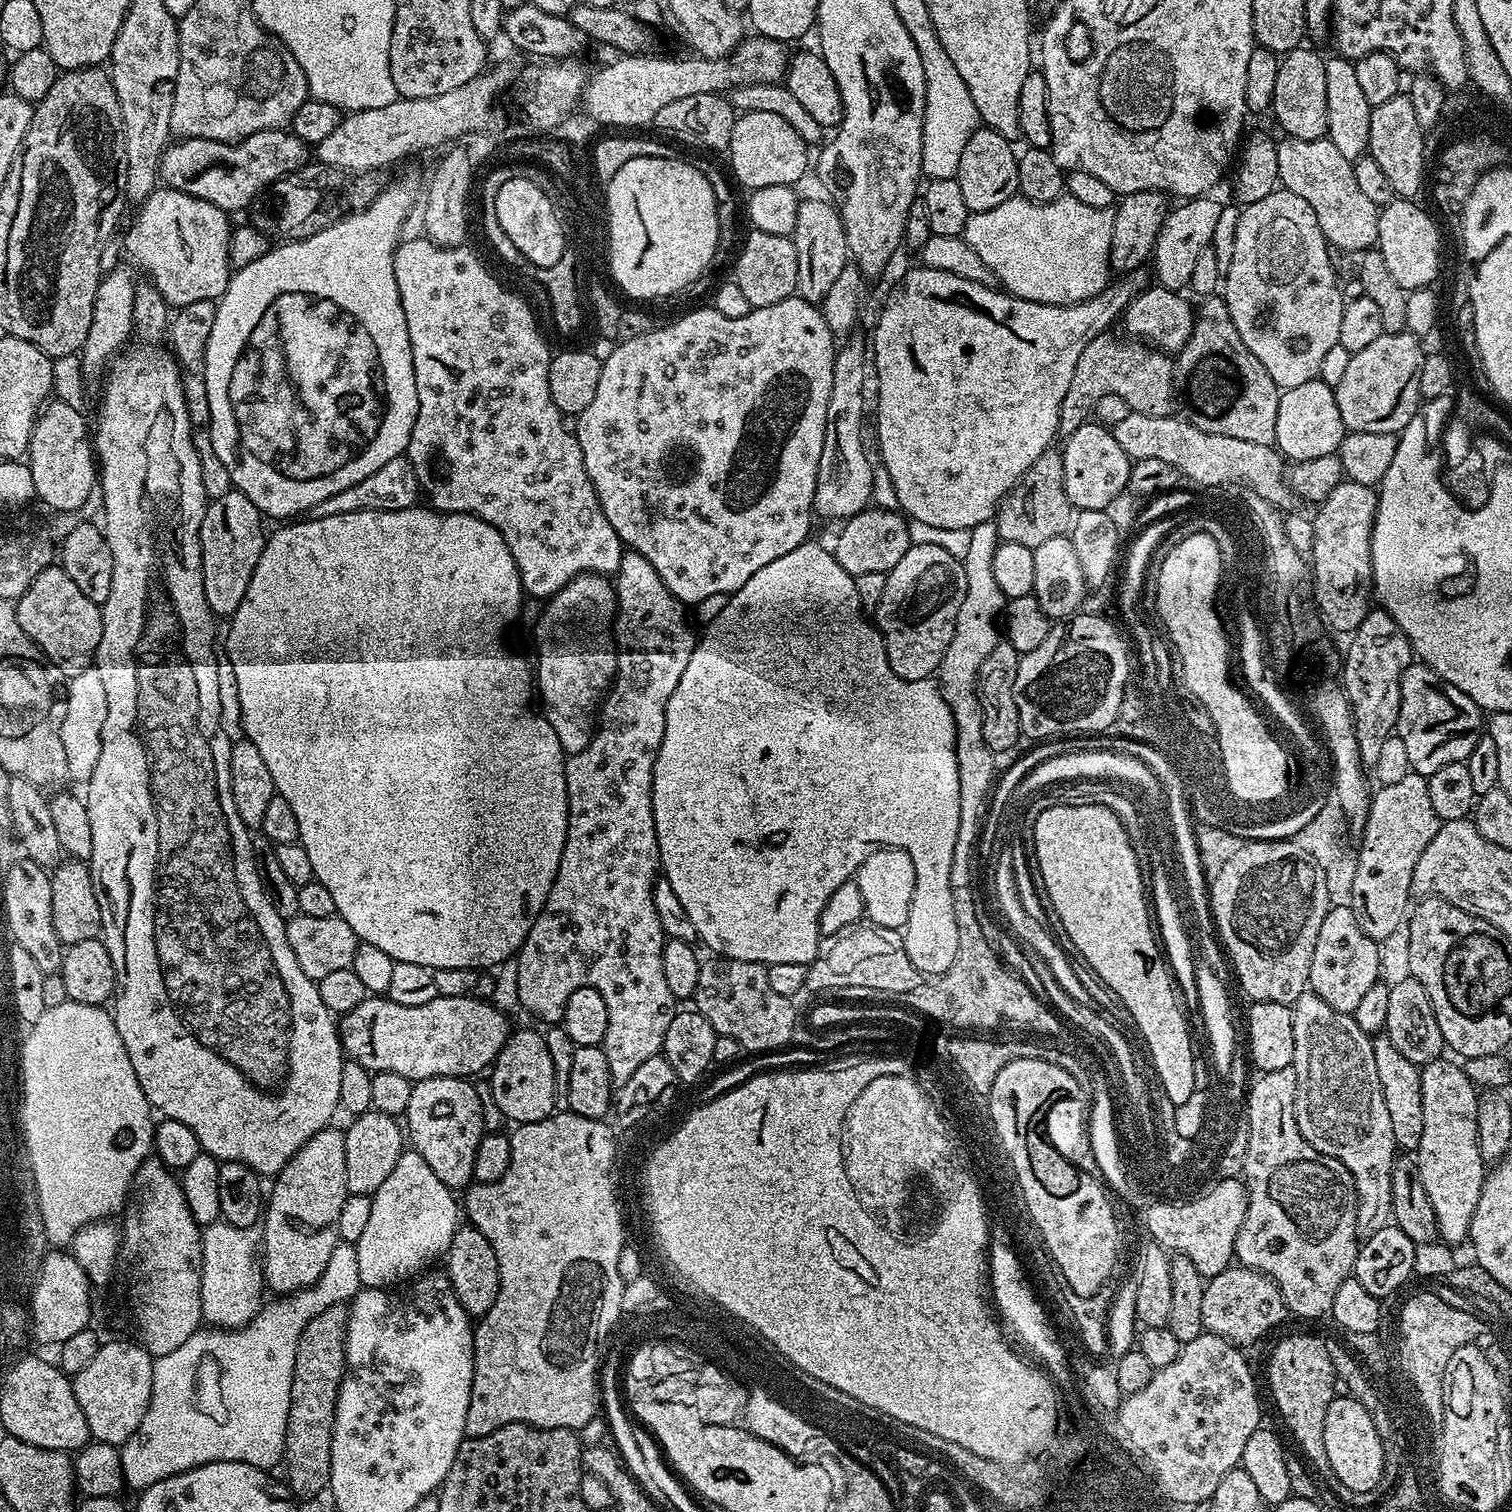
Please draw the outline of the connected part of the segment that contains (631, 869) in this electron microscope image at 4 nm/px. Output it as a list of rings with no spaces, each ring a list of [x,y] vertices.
[[[625,550],[620,559],[618,570],[614,574],[614,587],[616,590],[616,618],[614,621],[614,643],[619,655],[616,657],[616,674],[614,683],[607,693],[602,704],[602,715],[598,720],[598,727],[592,733],[592,741],[586,746],[586,750],[573,752],[567,757],[564,773],[566,774],[566,790],[568,791],[568,829],[566,830],[566,846],[562,850],[562,858],[558,866],[558,874],[554,878],[554,886],[550,886],[550,894],[544,903],[544,909],[538,914],[534,926],[530,926],[528,937],[524,939],[524,945],[520,947],[515,957],[518,966],[518,998],[520,1008],[528,1011],[530,1015],[545,1020],[545,1025],[556,1026],[563,1021],[566,998],[574,994],[579,988],[593,988],[602,994],[606,1001],[606,1034],[604,1035],[603,1049],[606,1054],[606,1062],[610,1064],[610,1074],[613,1085],[619,1086],[646,1062],[646,1058],[654,1058],[661,1055],[664,1047],[664,1035],[670,1027],[670,1022],[677,1014],[678,1001],[673,998],[670,989],[666,986],[666,978],[663,977],[663,948],[666,941],[662,922],[658,922],[658,914],[654,911],[654,894],[652,888],[658,879],[660,855],[658,854],[658,838],[654,830],[654,806],[652,805],[652,775],[654,774],[654,762],[658,750],[662,746],[662,734],[666,730],[666,706],[670,702],[670,694],[674,694],[674,686],[682,678],[686,671],[686,662],[690,662],[690,654],[694,654],[698,632],[692,629],[688,621],[689,609],[662,582],[658,570],[642,558],[642,554]]]

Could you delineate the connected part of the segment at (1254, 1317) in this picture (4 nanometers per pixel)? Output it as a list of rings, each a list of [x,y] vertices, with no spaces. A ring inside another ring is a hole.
[[[1230,1266],[1205,1283],[1202,1294],[1204,1331],[1218,1334],[1237,1346],[1245,1346],[1244,1344],[1262,1339],[1288,1315],[1288,1307],[1276,1283],[1254,1268]]]

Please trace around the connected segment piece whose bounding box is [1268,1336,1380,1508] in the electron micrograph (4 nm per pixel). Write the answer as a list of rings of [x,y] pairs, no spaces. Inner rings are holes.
[[[1288,1336],[1285,1340],[1278,1341],[1272,1357],[1268,1360],[1268,1388],[1272,1391],[1272,1400],[1276,1403],[1289,1434],[1296,1439],[1296,1444],[1300,1447],[1299,1455],[1321,1477],[1328,1479],[1327,1487],[1340,1499],[1341,1505],[1349,1504],[1352,1508],[1379,1505],[1376,1491],[1346,1490],[1346,1486],[1342,1486],[1342,1482],[1338,1482],[1338,1478],[1332,1475],[1330,1458],[1326,1458],[1326,1406],[1330,1406],[1332,1399],[1338,1395],[1336,1371],[1330,1362],[1327,1343],[1323,1339],[1320,1341],[1316,1336]]]

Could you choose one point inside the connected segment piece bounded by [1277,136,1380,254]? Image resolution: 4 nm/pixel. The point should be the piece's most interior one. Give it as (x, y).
(1314, 169)

